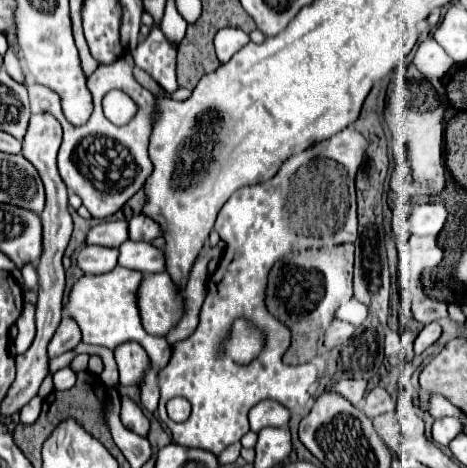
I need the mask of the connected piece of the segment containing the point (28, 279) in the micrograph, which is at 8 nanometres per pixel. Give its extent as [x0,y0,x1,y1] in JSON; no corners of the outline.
[21,263,37,291]

